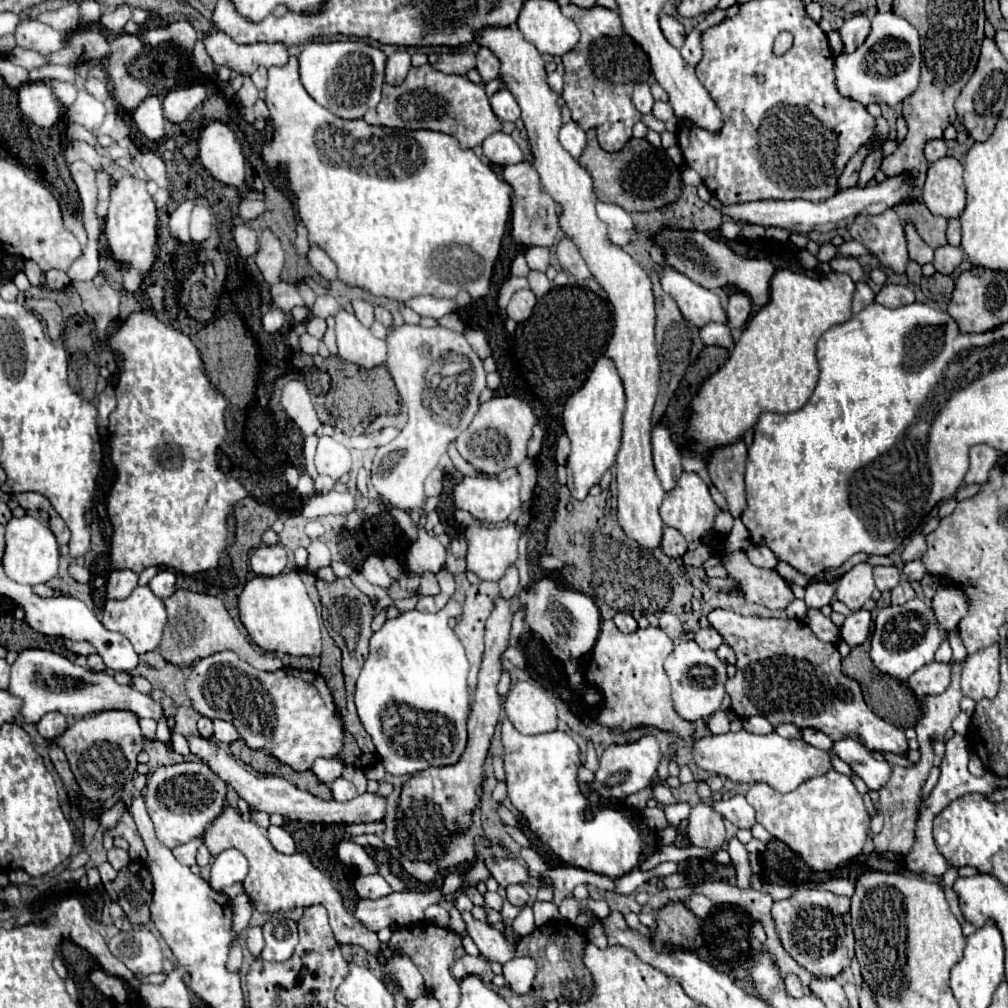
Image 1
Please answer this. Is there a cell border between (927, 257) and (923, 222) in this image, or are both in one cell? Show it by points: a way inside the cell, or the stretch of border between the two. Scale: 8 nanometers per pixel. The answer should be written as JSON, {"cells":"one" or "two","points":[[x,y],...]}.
{"cells":"two","points":[[904,226],[908,223],[913,224],[918,236],[921,236],[921,239],[934,250]]}

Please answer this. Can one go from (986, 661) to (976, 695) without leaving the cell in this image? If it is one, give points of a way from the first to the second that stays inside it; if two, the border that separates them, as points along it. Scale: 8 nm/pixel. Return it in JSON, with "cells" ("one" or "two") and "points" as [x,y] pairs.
{"cells":"one","points":[[982,678]]}

